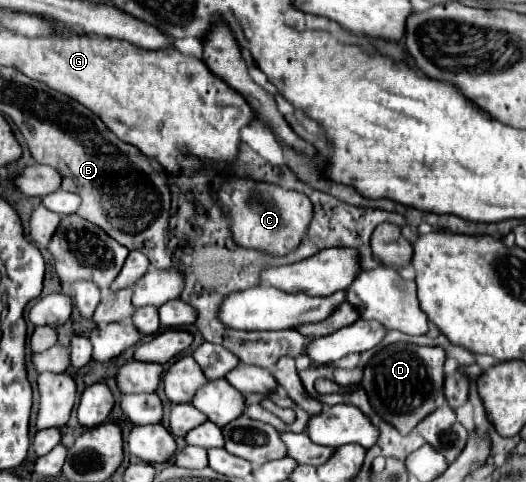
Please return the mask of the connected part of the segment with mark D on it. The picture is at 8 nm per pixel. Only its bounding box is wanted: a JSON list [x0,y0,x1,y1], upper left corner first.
[361,342,445,434]

